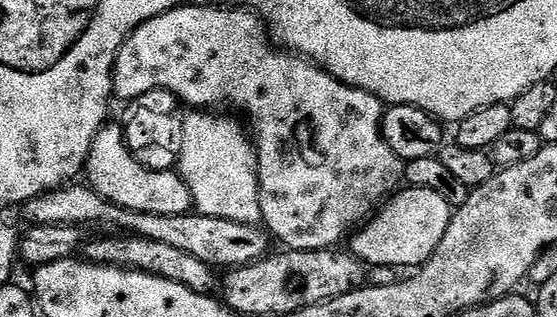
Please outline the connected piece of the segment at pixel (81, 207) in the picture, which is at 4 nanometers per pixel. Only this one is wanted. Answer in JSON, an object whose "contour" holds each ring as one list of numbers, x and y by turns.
{"contour":[[70,183,59,189,52,189,23,206,26,222,35,225,106,225,106,230,120,231,125,235,155,239,155,243,168,243,187,255,195,255,195,259,203,259,203,263,216,267,221,271,238,269,240,265,250,265,261,261,270,252,271,237,264,228,240,225,231,219,215,219,211,215,203,215,190,211,183,215,159,215,131,211,127,207,119,207,111,203,103,195,99,195,88,184]]}

